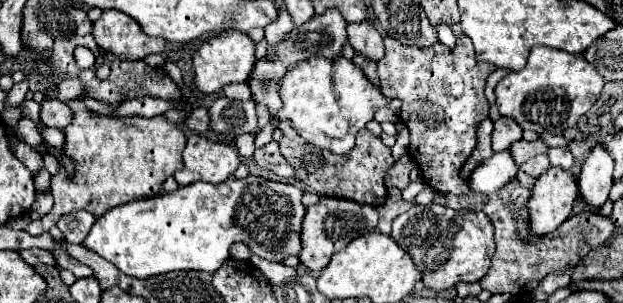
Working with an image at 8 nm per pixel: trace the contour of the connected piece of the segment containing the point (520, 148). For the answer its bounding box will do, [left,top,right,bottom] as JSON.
[509,140,549,166]

